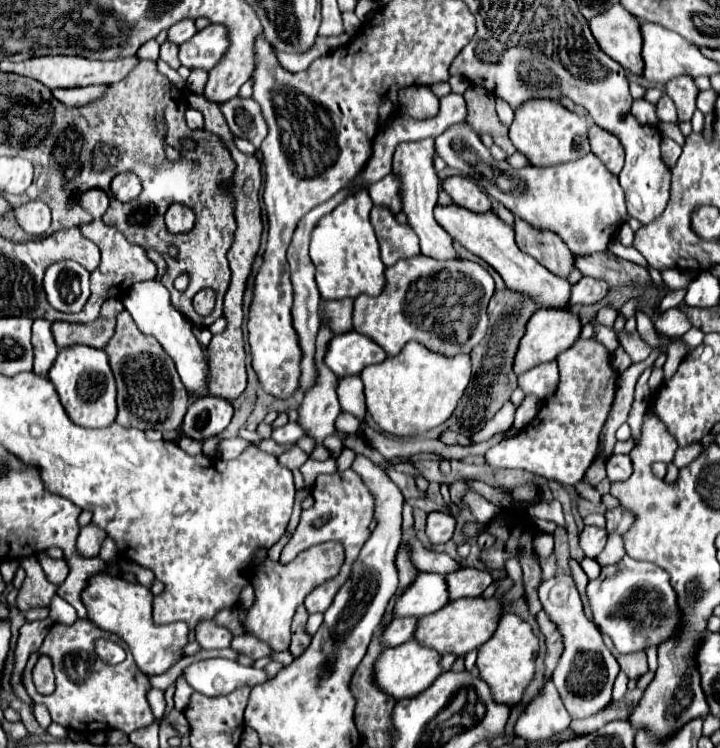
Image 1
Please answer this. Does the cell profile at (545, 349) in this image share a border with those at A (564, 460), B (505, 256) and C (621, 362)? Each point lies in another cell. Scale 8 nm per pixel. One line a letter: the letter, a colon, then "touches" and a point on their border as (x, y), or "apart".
A: touches (567, 348)
B: touches (555, 308)
C: apart

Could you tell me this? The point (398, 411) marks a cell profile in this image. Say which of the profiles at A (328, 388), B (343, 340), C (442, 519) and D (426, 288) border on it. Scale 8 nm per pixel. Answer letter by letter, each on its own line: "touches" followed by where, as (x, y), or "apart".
A: apart
B: touches (371, 364)
C: apart
D: touches (428, 349)

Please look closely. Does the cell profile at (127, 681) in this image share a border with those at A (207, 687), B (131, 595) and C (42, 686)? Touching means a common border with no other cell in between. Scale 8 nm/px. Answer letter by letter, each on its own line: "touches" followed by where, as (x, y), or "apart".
A: apart
B: touches (122, 642)
C: touches (53, 675)

